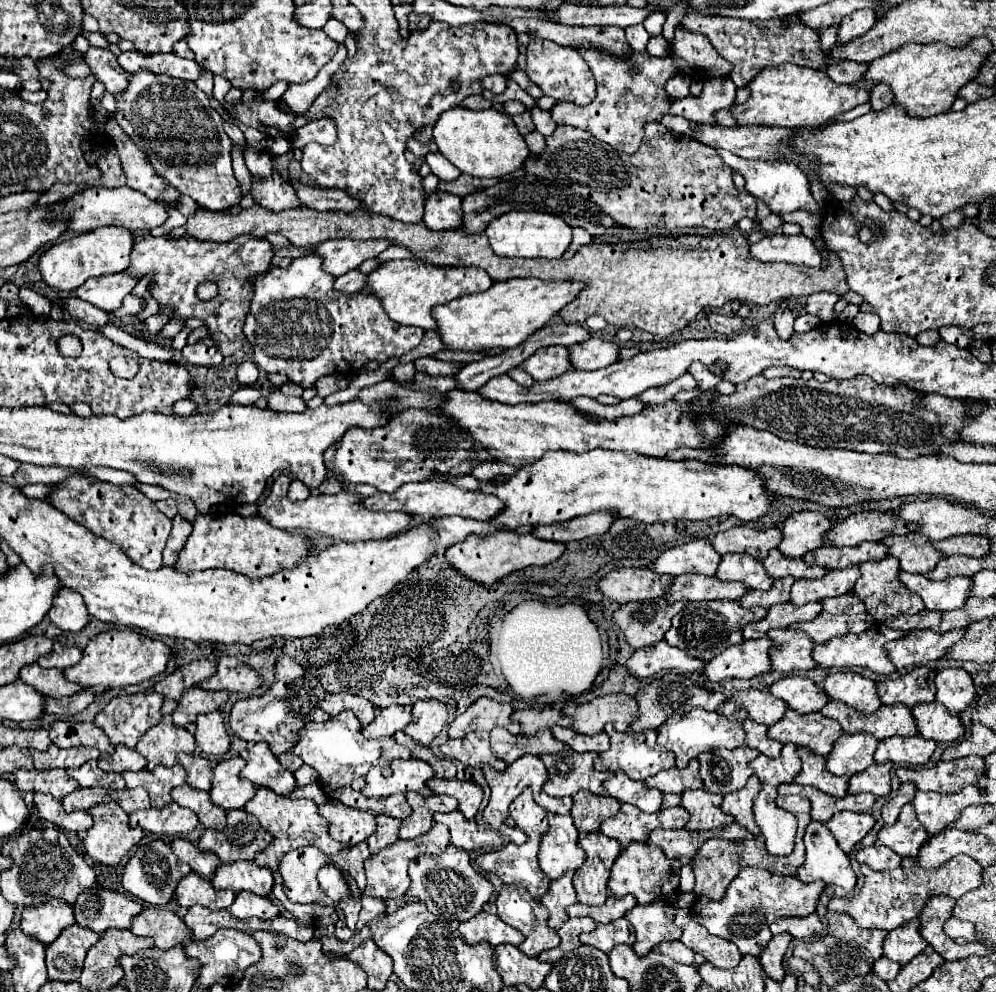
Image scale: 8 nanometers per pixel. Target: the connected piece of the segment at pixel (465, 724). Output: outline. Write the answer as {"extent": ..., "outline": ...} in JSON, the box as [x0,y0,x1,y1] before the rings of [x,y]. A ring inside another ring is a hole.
{"extent":[449,698,513,738],"outline":[[[479,698],[449,724],[449,738],[463,738],[475,730],[493,730],[497,726],[511,728],[513,708],[507,702],[497,702],[493,698]]]}

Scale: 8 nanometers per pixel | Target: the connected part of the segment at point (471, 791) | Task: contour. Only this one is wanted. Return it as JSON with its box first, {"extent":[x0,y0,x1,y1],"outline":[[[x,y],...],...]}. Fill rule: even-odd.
{"extent":[429,778,483,820],"outline":[[[431,778],[429,780],[429,788],[437,794],[447,794],[447,796],[453,796],[457,798],[459,802],[459,810],[463,812],[463,816],[467,820],[473,820],[477,810],[479,810],[479,804],[481,804],[481,798],[483,798],[483,790],[479,784],[471,782],[471,780],[445,780],[445,778]]]}

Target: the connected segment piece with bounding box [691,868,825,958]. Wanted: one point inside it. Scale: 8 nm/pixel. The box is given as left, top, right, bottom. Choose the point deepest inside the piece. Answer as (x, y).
(755, 898)

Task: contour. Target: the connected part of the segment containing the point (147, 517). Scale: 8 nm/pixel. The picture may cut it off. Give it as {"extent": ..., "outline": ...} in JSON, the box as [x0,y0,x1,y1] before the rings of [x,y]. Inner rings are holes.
{"extent":[49,476,173,570],"outline":[[[71,476],[69,480],[55,484],[49,498],[57,510],[61,510],[73,522],[91,530],[93,534],[121,546],[125,554],[129,554],[129,558],[145,570],[157,570],[163,566],[161,552],[173,524],[155,508],[155,502],[141,494],[137,488],[105,484],[85,476]]]}

